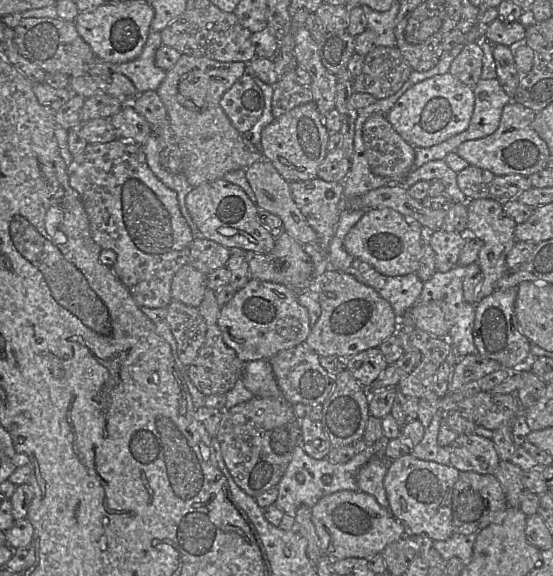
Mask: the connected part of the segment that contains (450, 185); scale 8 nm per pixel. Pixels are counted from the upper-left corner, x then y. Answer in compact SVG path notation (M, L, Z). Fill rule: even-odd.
M434 160L423 164L410 175L399 186L409 189L418 181L440 180L445 185L446 194L456 203L466 203L467 198L460 190L457 183L457 173L454 172L445 162L445 160Z

